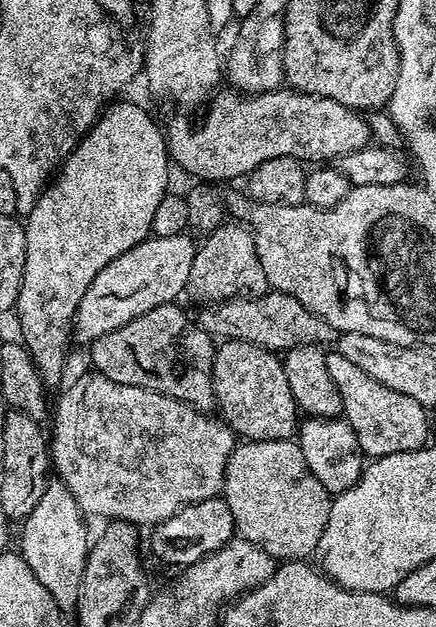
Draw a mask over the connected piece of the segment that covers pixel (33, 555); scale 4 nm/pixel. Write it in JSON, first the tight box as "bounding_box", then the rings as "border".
{"bounding_box":[18,479,89,611],"border":[[[51,479],[41,499],[37,499],[37,507],[33,507],[33,511],[29,511],[29,515],[21,522],[23,534],[19,537],[18,552],[22,553],[25,563],[29,563],[29,571],[37,575],[41,587],[49,591],[53,603],[57,603],[61,611],[74,610],[79,604],[81,579],[89,548],[87,525],[83,520],[85,514],[65,483]]]}

